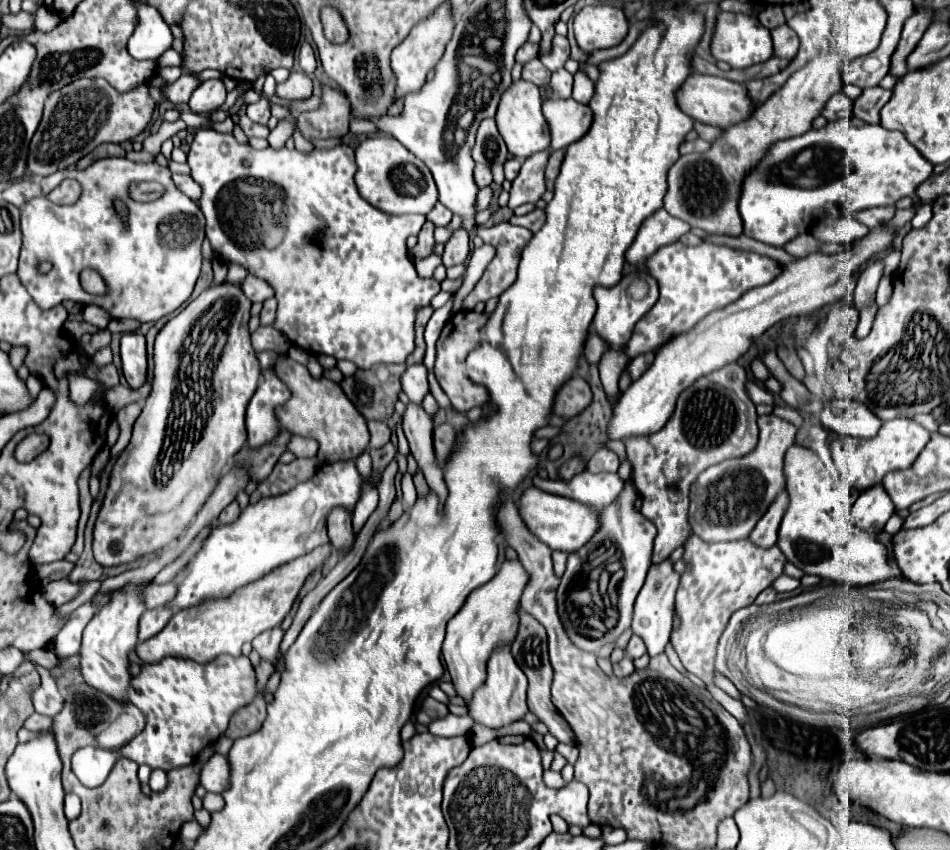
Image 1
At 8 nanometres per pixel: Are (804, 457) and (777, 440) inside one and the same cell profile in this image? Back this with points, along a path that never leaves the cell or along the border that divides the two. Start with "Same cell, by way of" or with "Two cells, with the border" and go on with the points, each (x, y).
Two cells, with the border (785, 491), (785, 478), (783, 471), (784, 456), (787, 454), (788, 448), (791, 448), (792, 444), (795, 444)

